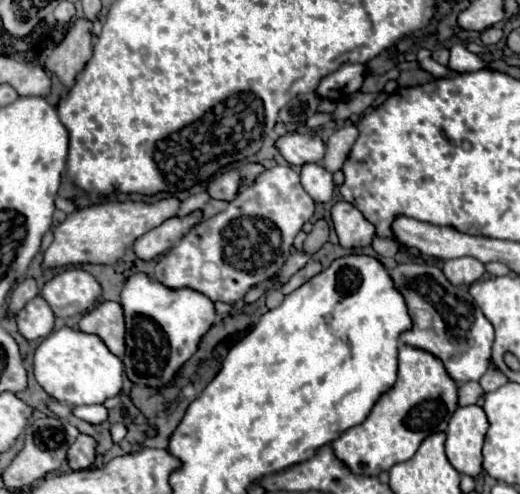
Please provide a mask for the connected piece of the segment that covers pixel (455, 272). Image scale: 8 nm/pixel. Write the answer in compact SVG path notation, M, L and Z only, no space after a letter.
M458 257L458 259L448 259L444 263L444 275L450 283L458 285L472 285L484 275L484 263L478 261L476 257Z

